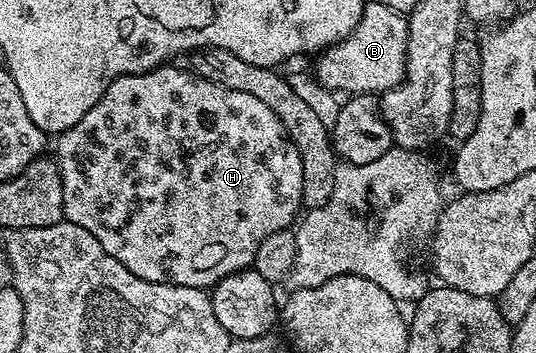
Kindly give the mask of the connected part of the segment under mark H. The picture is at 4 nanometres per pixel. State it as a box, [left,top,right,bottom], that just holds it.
[56,64,304,288]

